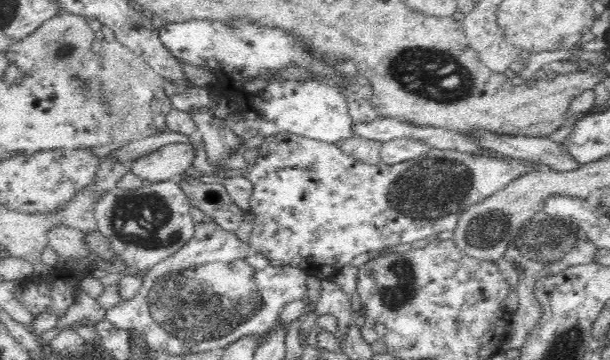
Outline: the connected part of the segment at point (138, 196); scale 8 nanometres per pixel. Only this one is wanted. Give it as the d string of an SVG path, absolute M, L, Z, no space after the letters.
M179 180L163 182L146 182L137 190L127 190L115 187L113 190L105 191L96 202L94 217L97 221L97 231L105 235L114 246L116 255L125 261L126 270L130 270L129 276L139 276L144 270L149 270L152 266L173 256L177 250L185 246L193 234L195 234L195 222L191 217L191 201L180 187Z

